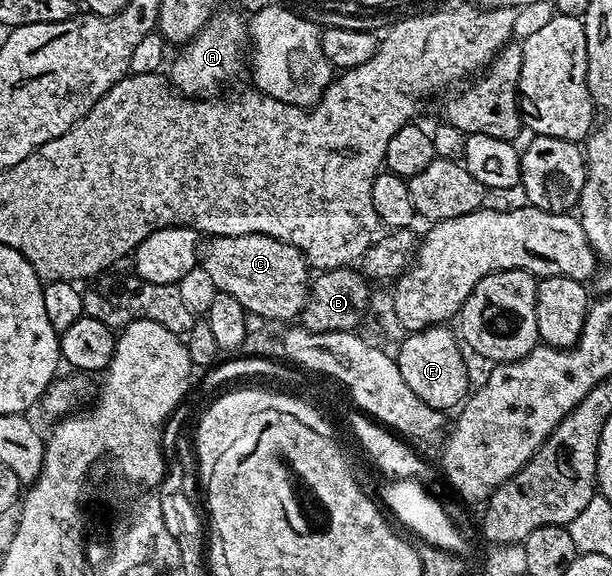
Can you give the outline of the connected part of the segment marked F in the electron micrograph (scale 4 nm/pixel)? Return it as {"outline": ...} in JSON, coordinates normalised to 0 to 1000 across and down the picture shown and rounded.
{"outline":[[[698,569],[665,578],[663,589],[650,601],[647,627],[654,639],[654,653],[660,653],[667,674],[680,681],[680,688],[686,688],[693,701],[724,715],[735,715],[735,710],[740,714],[763,689],[770,675],[768,649],[761,644],[761,622],[755,616],[757,602],[750,589],[743,582],[742,589],[735,580],[714,580],[716,576],[714,571]]]}

